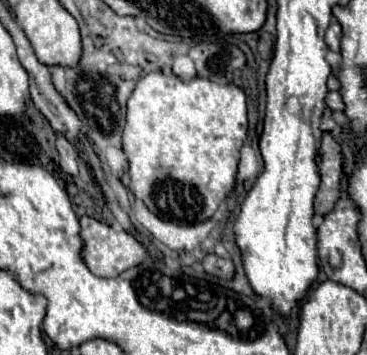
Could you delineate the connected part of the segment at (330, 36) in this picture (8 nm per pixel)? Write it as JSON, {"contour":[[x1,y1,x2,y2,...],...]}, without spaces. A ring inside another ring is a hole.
{"contour":[[337,21,329,25,329,29,325,33,325,43,329,45,331,51,339,51,339,45,341,45,341,25]]}

